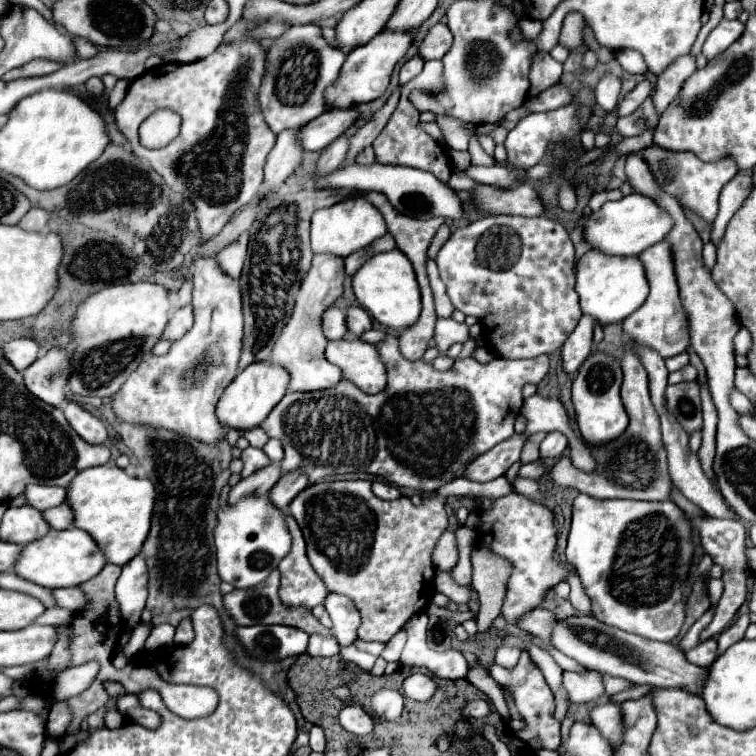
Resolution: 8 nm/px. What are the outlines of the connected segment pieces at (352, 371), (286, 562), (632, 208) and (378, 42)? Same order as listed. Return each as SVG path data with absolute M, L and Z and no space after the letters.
M338 339L338 341L330 341L326 347L326 359L334 365L338 365L344 373L344 379L356 383L364 393L380 393L386 387L386 367L378 355L378 347L370 345L362 339Z
M286 511L286 525L292 535L290 553L278 563L280 571L280 599L286 607L314 609L324 601L328 589L316 575L306 557L306 543L294 517Z
M632 193L622 197L620 201L608 201L598 213L592 213L586 219L586 241L612 255L640 255L644 249L660 243L672 231L674 221L666 209L662 209L656 201L646 195Z
M384 29L370 43L352 49L346 57L346 63L342 65L336 85L328 87L328 91L326 91L330 107L352 107L352 105L360 105L360 103L382 97L384 91L388 89L390 75L392 75L396 63L406 55L410 45L412 45L412 31Z

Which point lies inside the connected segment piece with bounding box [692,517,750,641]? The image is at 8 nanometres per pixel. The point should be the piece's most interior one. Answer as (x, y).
(725, 541)

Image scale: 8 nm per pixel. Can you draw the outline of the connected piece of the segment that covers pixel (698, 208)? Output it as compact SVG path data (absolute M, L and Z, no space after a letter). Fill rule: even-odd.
M656 145L646 147L642 151L642 157L646 159L646 163L650 165L656 181L660 183L660 187L666 193L674 195L682 203L682 207L688 207L688 209L696 211L710 225L714 223L716 213L718 213L720 191L728 183L728 179L732 179L738 173L738 169L736 169L732 159L722 159L722 161L716 161L716 163L704 163L694 153L688 153L688 151L686 153L664 151L664 149L656 147Z

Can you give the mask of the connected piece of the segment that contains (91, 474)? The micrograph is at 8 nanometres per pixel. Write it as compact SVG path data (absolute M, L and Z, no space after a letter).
M100 465L82 471L68 487L68 505L76 511L74 527L88 531L104 551L108 563L126 565L134 559L150 531L156 489L150 479L138 479L126 475L124 469L116 465Z

